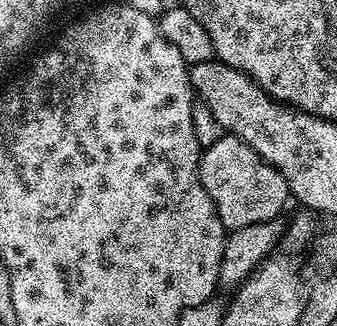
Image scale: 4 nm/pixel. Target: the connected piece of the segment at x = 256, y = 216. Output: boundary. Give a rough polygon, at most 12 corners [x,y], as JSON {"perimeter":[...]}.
{"perimeter":[[229,133],[200,183],[225,231],[277,217],[283,176]]}

